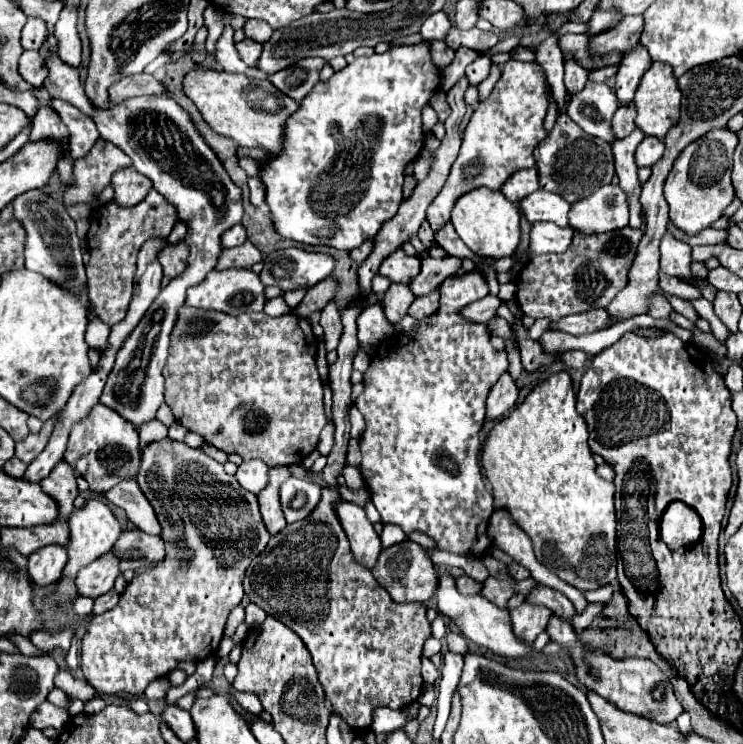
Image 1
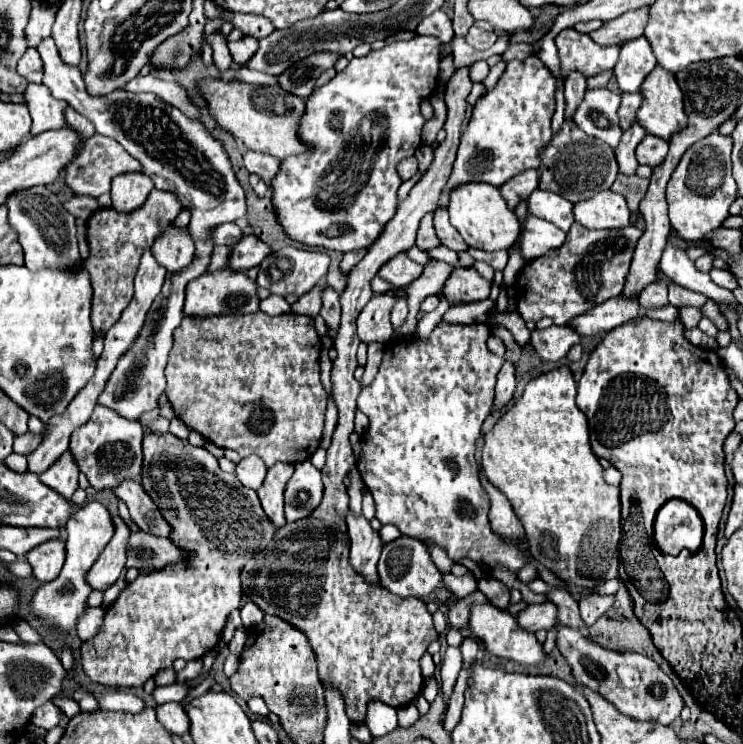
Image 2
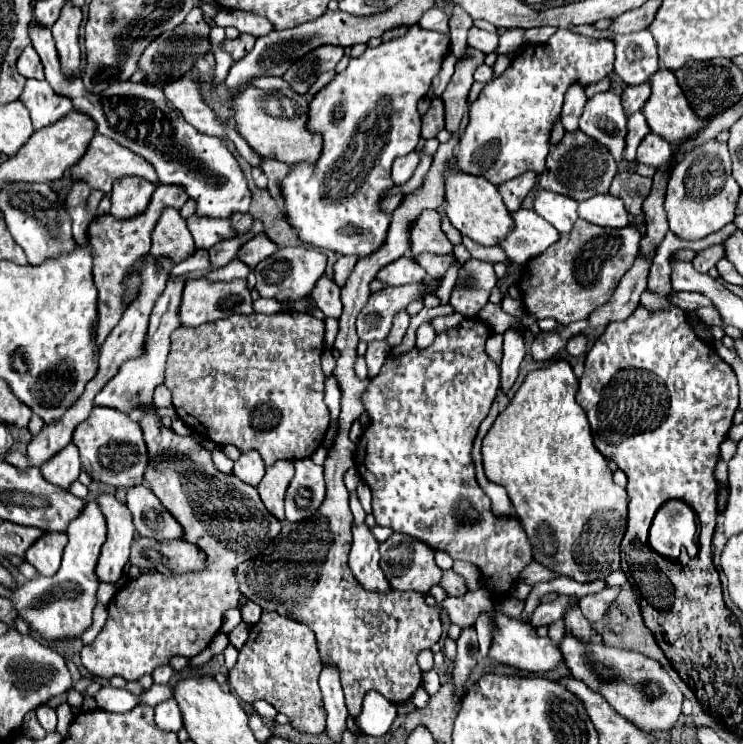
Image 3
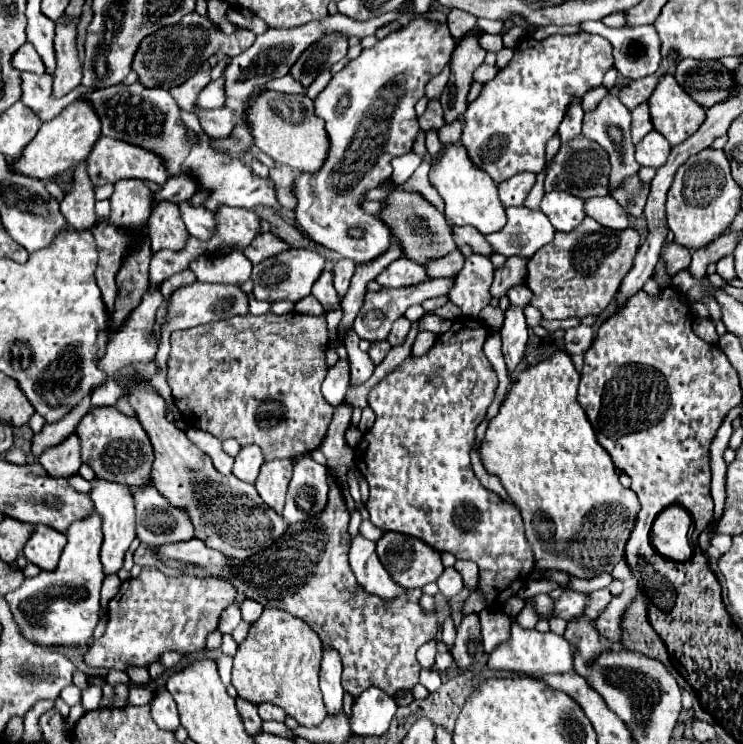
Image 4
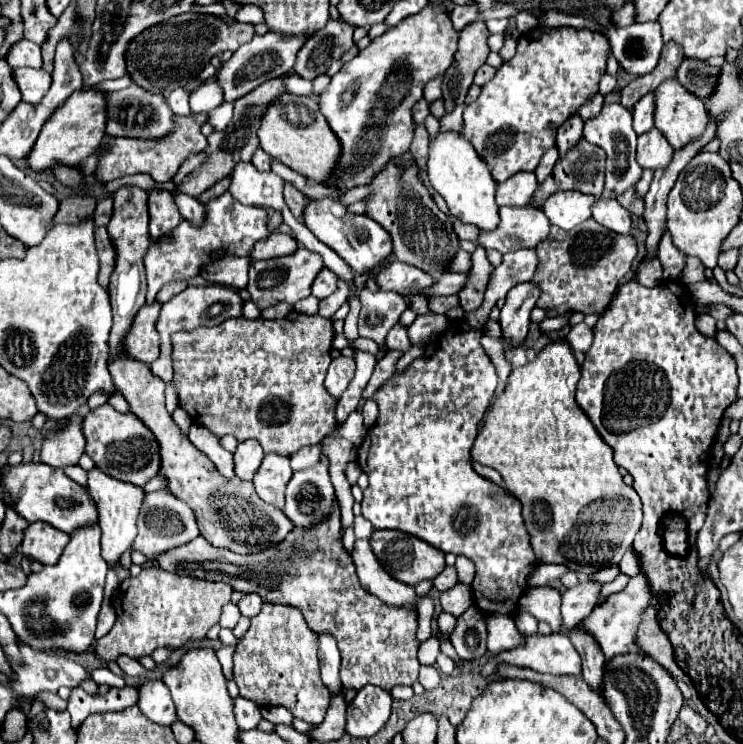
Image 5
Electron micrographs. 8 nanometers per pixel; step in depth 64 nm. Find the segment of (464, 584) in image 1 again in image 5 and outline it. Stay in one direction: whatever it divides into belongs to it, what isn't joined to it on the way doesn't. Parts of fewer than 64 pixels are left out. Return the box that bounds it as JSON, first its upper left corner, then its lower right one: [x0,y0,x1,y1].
[432,566,458,592]

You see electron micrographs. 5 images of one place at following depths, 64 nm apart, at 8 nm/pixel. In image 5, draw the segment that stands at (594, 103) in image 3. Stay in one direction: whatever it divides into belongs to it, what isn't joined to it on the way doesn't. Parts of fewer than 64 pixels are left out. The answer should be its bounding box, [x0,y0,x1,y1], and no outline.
[584,104,642,198]

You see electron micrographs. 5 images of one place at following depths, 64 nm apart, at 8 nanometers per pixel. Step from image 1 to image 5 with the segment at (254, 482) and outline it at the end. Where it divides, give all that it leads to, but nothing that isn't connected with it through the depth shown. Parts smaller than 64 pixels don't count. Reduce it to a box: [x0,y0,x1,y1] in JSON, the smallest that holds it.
[234,440,264,480]

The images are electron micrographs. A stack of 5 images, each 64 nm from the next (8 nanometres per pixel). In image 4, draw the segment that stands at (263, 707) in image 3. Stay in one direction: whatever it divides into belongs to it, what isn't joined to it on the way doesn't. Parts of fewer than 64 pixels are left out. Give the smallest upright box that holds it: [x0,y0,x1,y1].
[258,704,286,722]

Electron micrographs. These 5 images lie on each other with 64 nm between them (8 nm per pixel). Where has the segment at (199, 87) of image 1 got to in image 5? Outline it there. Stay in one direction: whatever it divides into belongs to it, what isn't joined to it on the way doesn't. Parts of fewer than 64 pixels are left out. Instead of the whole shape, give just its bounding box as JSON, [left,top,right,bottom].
[258,94,342,186]

